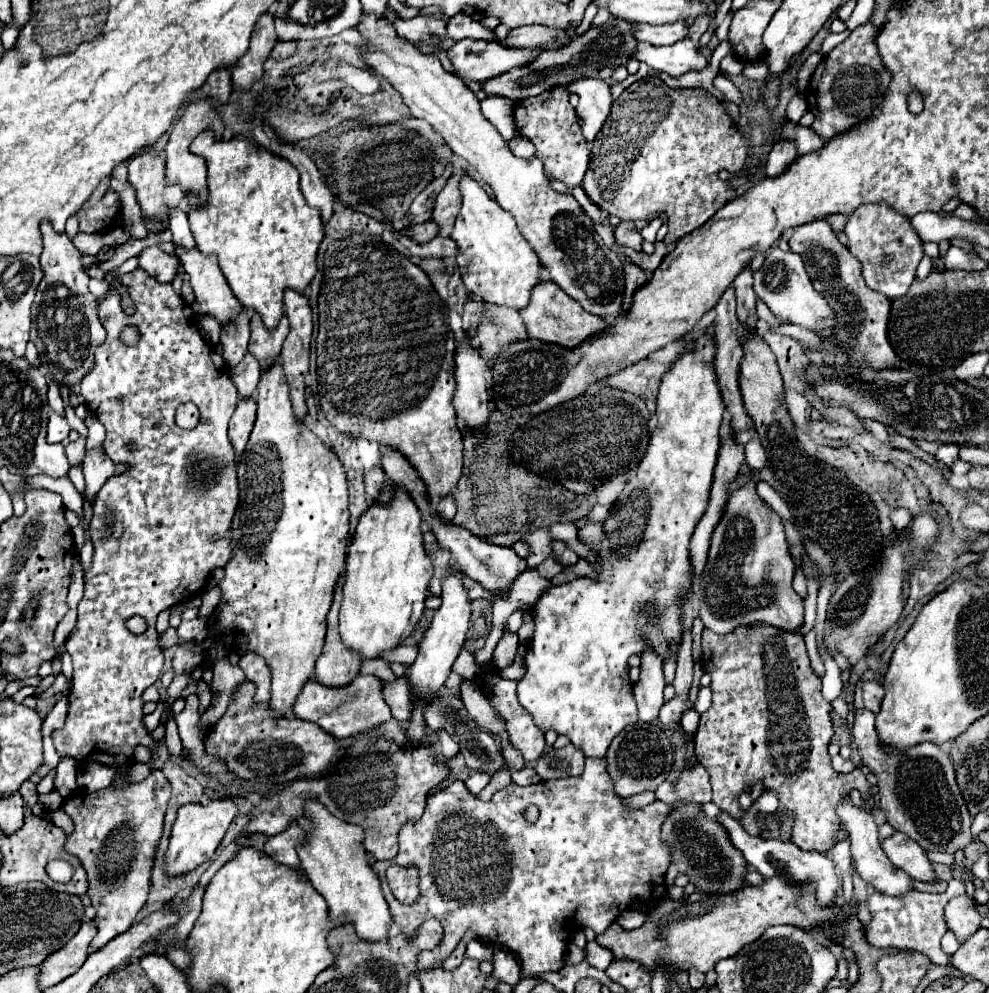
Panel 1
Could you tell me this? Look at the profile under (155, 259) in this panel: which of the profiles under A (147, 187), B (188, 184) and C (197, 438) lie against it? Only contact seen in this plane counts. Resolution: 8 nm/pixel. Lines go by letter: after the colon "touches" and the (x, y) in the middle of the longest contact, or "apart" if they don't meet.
A: apart
B: apart
C: touches (152, 276)

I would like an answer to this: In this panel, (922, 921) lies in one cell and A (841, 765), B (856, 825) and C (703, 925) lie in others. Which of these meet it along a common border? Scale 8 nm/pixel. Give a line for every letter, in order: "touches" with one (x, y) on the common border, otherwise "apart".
A: apart
B: touches (893, 895)
C: touches (867, 939)

